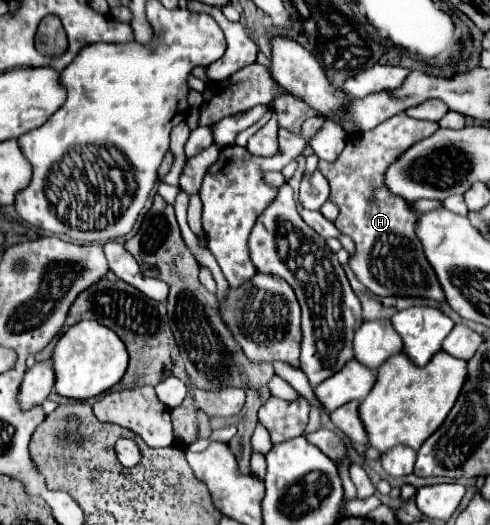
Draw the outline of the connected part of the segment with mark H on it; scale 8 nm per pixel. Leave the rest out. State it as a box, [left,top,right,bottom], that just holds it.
[319,113,445,303]

